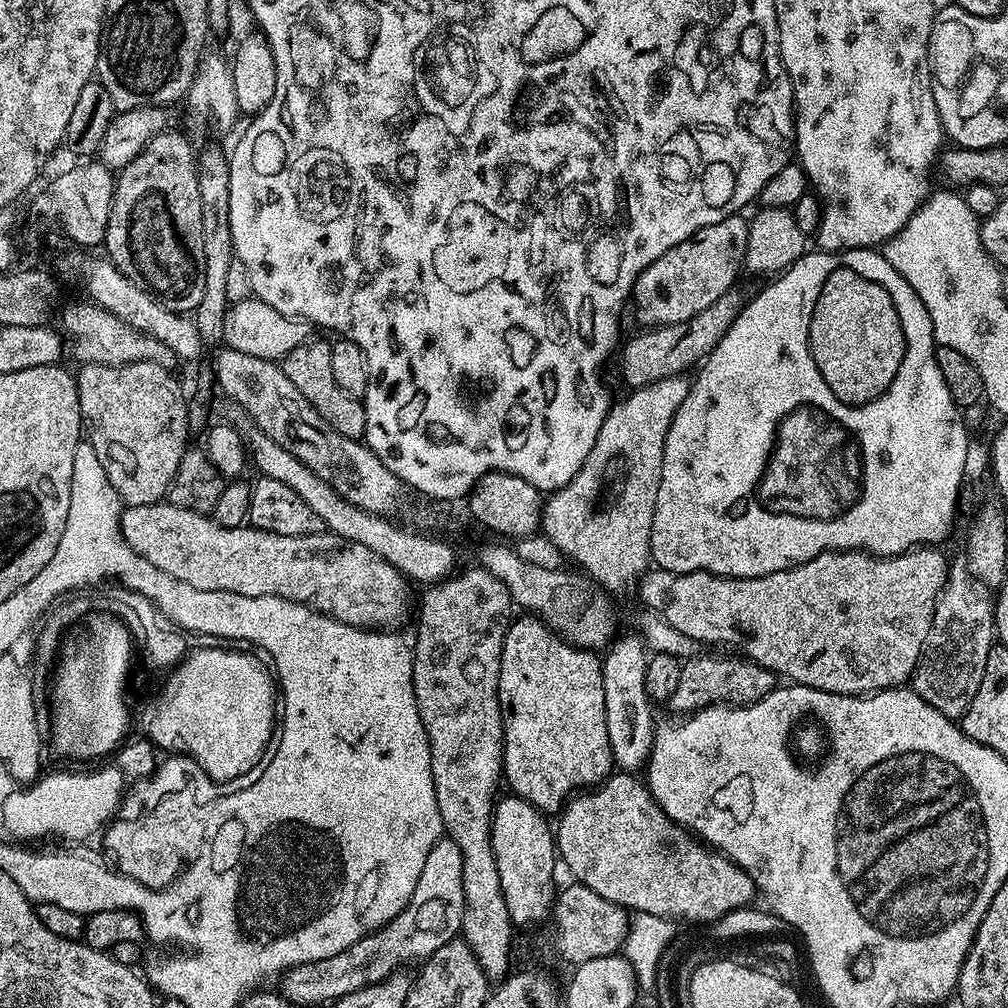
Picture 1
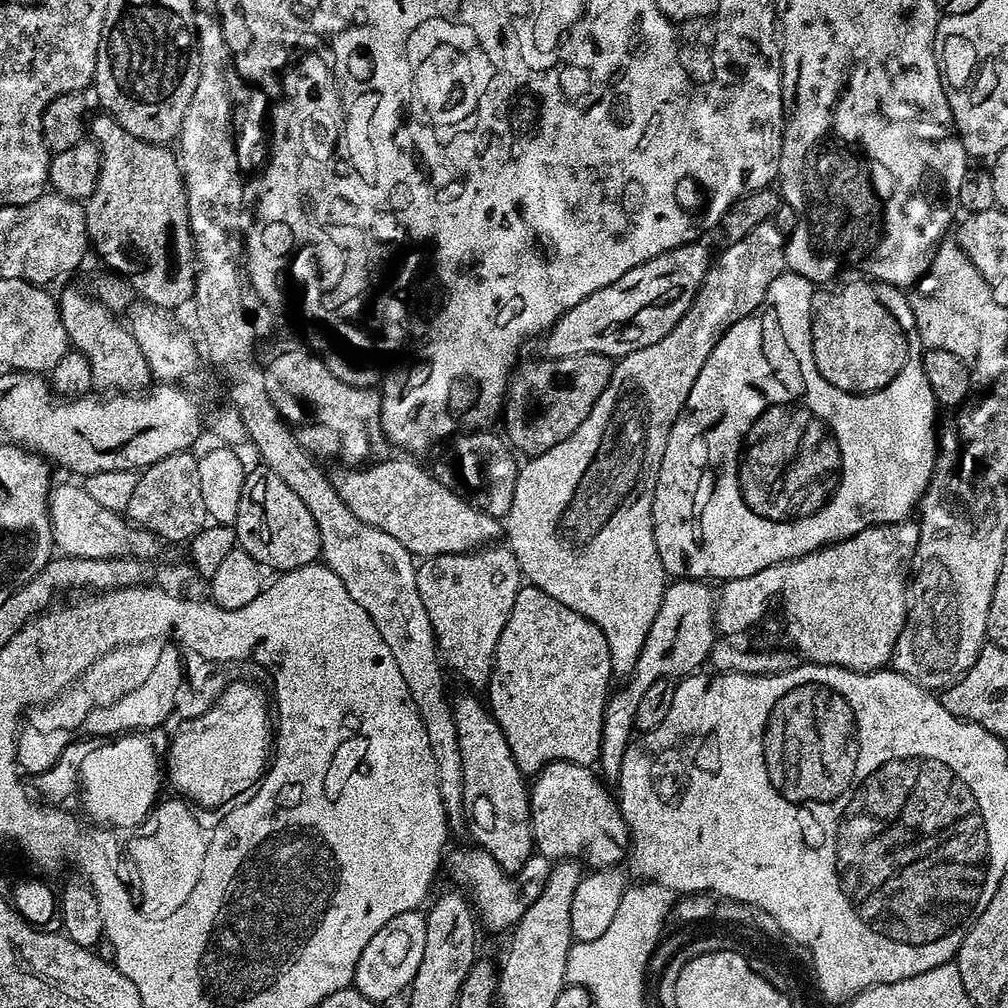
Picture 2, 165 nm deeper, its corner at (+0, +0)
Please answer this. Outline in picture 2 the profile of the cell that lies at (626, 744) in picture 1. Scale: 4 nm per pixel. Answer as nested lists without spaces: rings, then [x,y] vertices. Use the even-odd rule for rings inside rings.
[[[769,222],[762,226],[754,226],[754,230],[750,230],[750,234],[746,234],[746,238],[727,245],[723,249],[725,252],[721,256],[719,253],[713,259],[712,265],[708,267],[706,278],[702,282],[690,310],[686,310],[686,314],[682,314],[678,326],[674,326],[674,330],[670,330],[670,334],[666,334],[666,338],[662,338],[662,342],[654,342],[654,346],[646,346],[642,350],[634,350],[630,354],[619,357],[615,361],[612,377],[606,390],[602,390],[598,402],[594,402],[590,414],[586,414],[586,422],[582,422],[582,426],[578,426],[578,430],[574,430],[574,434],[570,434],[570,438],[558,442],[558,446],[550,446],[550,450],[546,450],[542,454],[531,457],[527,461],[528,465],[525,468],[523,465],[517,471],[514,502],[510,502],[510,510],[502,520],[502,532],[506,537],[506,547],[514,554],[523,579],[531,587],[550,594],[550,598],[558,598],[558,602],[562,602],[562,606],[570,606],[570,610],[582,614],[582,618],[594,622],[594,626],[598,626],[598,630],[602,630],[602,634],[606,634],[606,642],[610,646],[610,666],[617,677],[626,678],[634,670],[634,662],[638,662],[638,654],[642,654],[642,646],[646,642],[646,636],[650,634],[650,626],[654,626],[654,618],[658,614],[660,603],[664,597],[666,573],[662,566],[662,558],[658,558],[658,550],[654,542],[652,499],[654,498],[658,470],[662,466],[662,454],[666,454],[666,438],[670,438],[670,430],[674,426],[678,414],[684,409],[686,398],[690,398],[690,390],[698,379],[698,373],[702,371],[702,366],[706,366],[706,358],[710,358],[710,350],[714,350],[714,346],[722,338],[722,334],[726,334],[726,330],[730,330],[730,326],[734,326],[734,322],[746,318],[746,314],[750,314],[760,305],[762,298],[766,298],[766,290],[770,286],[770,282],[774,282],[774,278],[778,278],[786,271],[785,243],[786,237],[780,233],[776,223]]]

